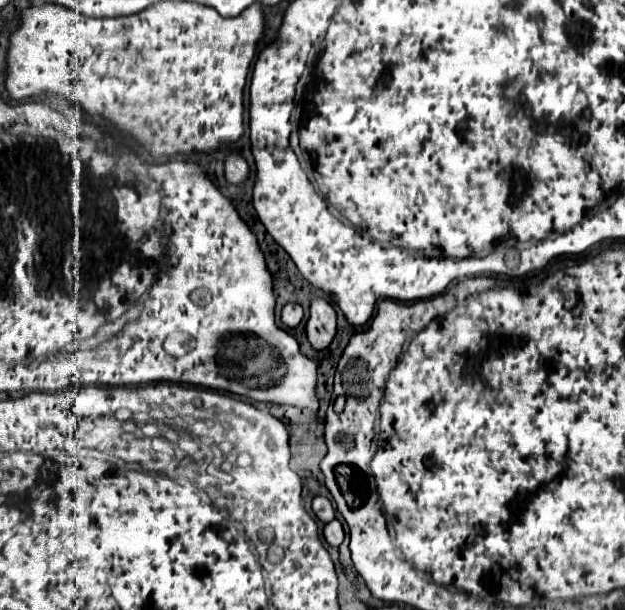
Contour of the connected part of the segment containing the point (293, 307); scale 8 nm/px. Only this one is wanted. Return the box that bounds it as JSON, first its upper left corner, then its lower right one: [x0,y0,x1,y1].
[281,304,303,328]

